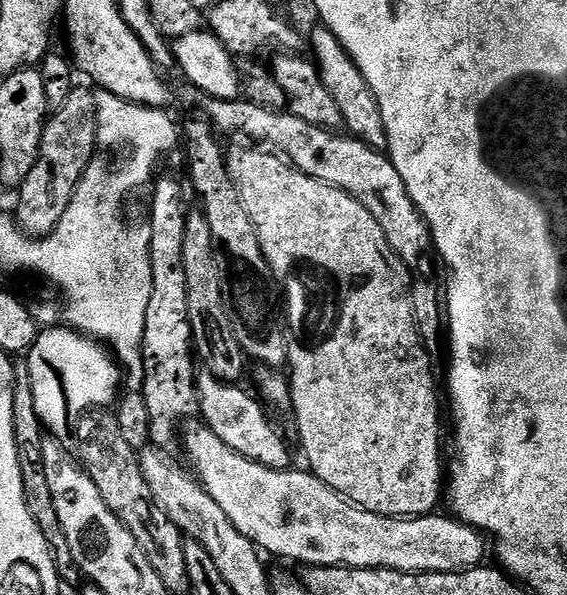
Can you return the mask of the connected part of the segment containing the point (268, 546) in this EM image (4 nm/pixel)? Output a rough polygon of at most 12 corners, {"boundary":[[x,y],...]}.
{"boundary":[[209,426],[188,465],[258,550],[302,567],[458,574],[486,535],[392,518]]}

